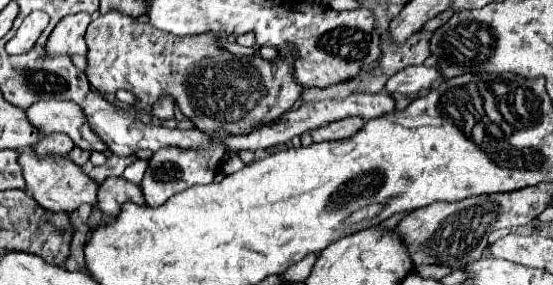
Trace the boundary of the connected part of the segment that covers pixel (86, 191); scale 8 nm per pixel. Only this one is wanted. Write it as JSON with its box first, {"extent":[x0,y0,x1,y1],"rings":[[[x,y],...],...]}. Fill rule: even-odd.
{"extent":[20,149,98,213],"rings":[[[34,149],[22,151],[20,153],[20,165],[24,169],[24,179],[26,179],[26,189],[28,193],[32,193],[32,197],[48,211],[64,211],[64,213],[72,213],[76,211],[82,203],[88,203],[92,207],[98,205],[96,193],[98,193],[98,183],[94,189],[94,181],[76,165],[72,163],[68,157],[46,157],[46,159],[38,159]]]}

